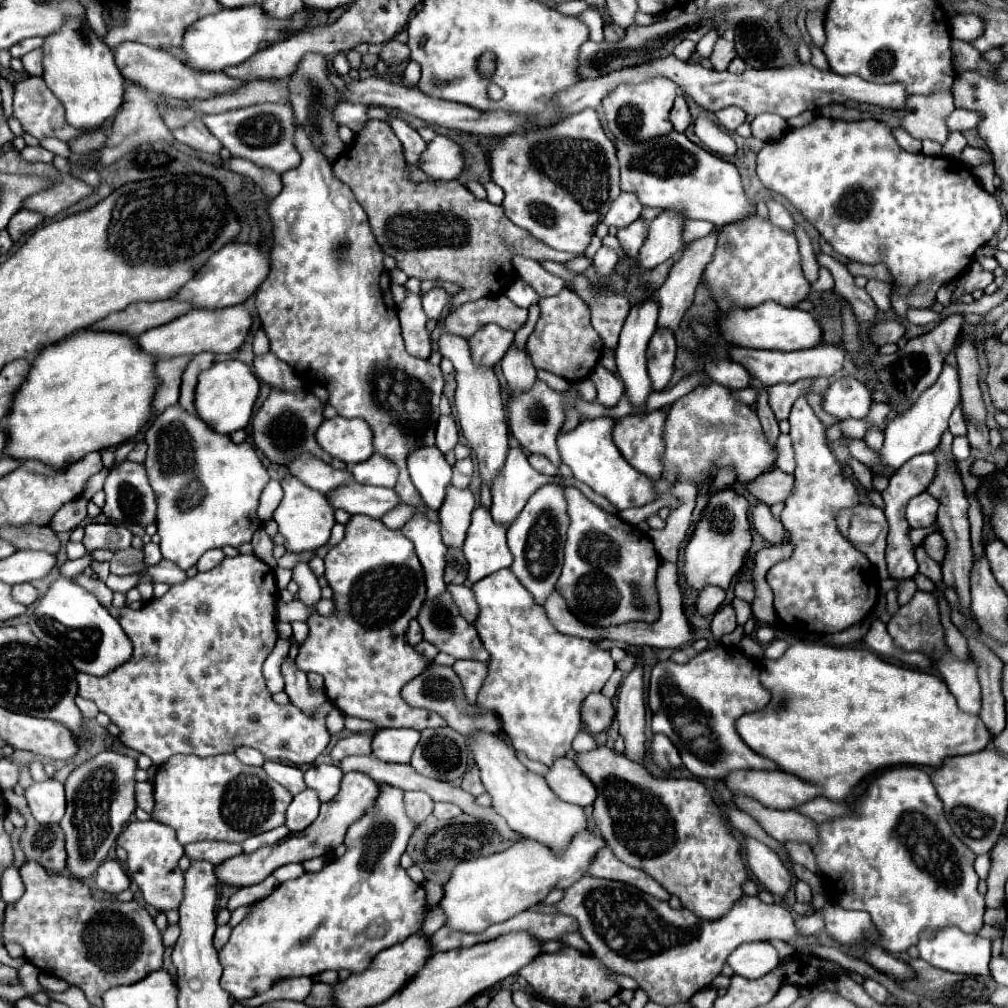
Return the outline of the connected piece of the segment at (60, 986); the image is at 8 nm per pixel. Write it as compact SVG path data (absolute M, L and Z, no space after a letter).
M40 973L38 981L44 988L56 993L64 992L71 986L65 980L56 978L51 974Z

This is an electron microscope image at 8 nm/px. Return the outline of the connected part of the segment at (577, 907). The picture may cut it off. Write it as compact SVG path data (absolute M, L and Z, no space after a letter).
M584 876L582 880L574 882L574 886L566 888L564 898L554 904L560 914L568 914L578 922L582 938L590 944L592 954L596 954L610 970L618 974L626 974L638 982L642 990L648 992L652 1002L658 1004L676 1004L690 1000L698 990L710 986L710 982L722 972L722 964L730 956L734 948L738 948L742 942L752 940L790 940L798 936L798 930L794 928L794 920L790 912L784 906L778 904L764 904L758 896L744 894L740 900L734 902L732 912L724 914L716 920L704 920L692 914L686 908L670 908L668 902L652 898L650 894L644 894L642 890L636 890L630 884L616 882L616 880L604 880L604 878L592 878Z

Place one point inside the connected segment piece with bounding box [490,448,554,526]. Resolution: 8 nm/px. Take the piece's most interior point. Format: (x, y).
(518, 481)

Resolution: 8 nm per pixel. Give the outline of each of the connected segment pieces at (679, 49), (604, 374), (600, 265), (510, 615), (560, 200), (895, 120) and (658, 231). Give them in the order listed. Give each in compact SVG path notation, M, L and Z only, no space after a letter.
M684 40L684 42L680 42L680 46L676 46L674 56L680 60L689 60L692 54L694 54L694 48L696 48L696 44L694 44L694 42Z
M596 364L596 368L590 374L590 380L594 382L594 386L598 390L596 400L602 406L614 406L620 400L620 396L624 394L622 382L610 370L606 370L602 364Z
M602 246L594 256L594 266L600 276L610 276L614 272L614 264L618 262L618 254L614 248Z
M498 570L472 586L476 604L480 608L474 628L480 634L484 648L490 652L486 662L488 674L484 678L484 686L480 688L476 704L480 708L492 710L502 720L502 730L512 738L512 746L516 752L524 752L530 760L552 766L552 760L566 756L572 750L572 740L582 730L580 708L588 694L600 692L616 664L608 650L598 648L594 642L568 636L558 632L546 618L544 610L536 606L532 594L520 586L518 578L512 570Z
M592 108L546 128L506 134L486 146L486 156L492 182L504 190L506 216L556 250L582 254L610 202L620 194L616 150Z
M936 90L926 96L912 96L906 102L903 120L888 112L876 112L878 120L888 122L892 128L901 126L919 140L936 140L944 144L948 140L948 128L944 124L949 111L955 109L950 90Z
M664 210L658 218L654 218L650 222L648 238L640 248L640 254L636 256L634 266L638 270L650 270L660 262L668 260L682 246L682 222L684 216L674 210Z

